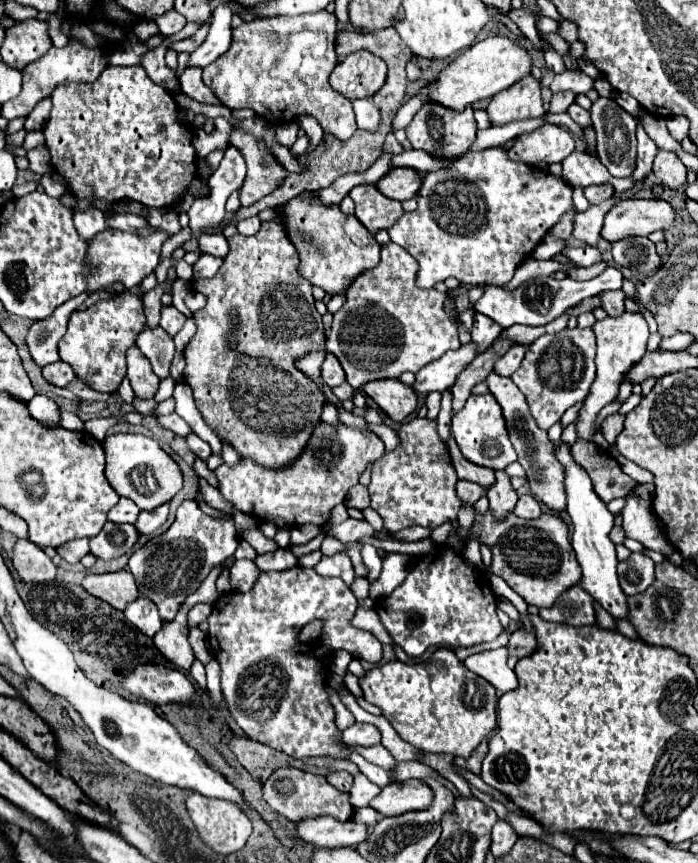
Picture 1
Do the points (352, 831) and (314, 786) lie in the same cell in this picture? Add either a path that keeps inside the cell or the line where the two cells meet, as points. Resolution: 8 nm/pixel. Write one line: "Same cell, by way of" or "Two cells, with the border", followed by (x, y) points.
Two cells, with the border (296, 823), (321, 816), (332, 816), (335, 820), (340, 820), (341, 822), (353, 819)

